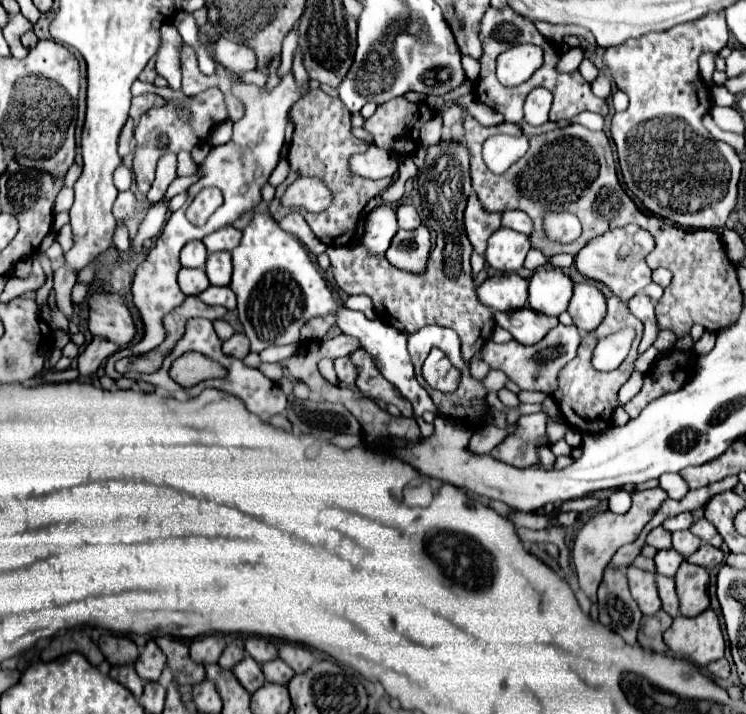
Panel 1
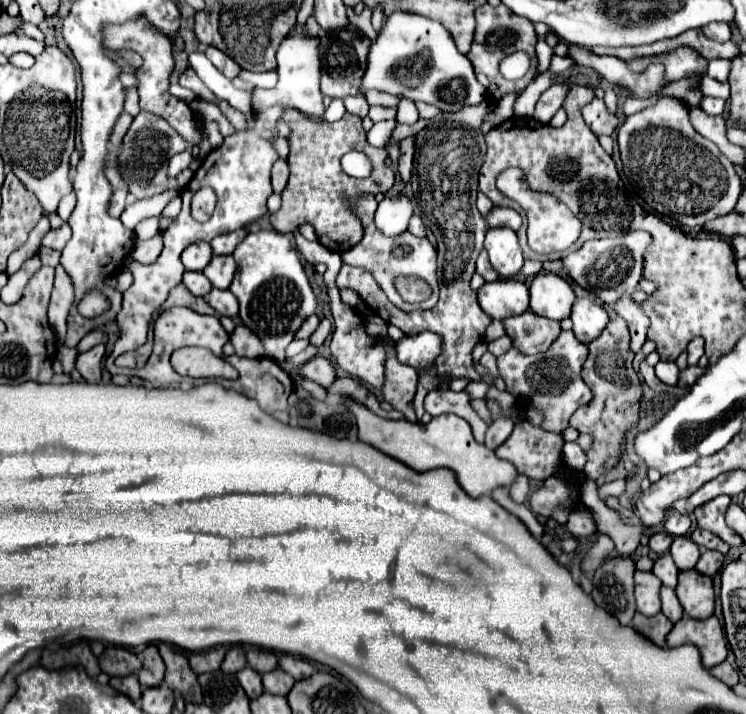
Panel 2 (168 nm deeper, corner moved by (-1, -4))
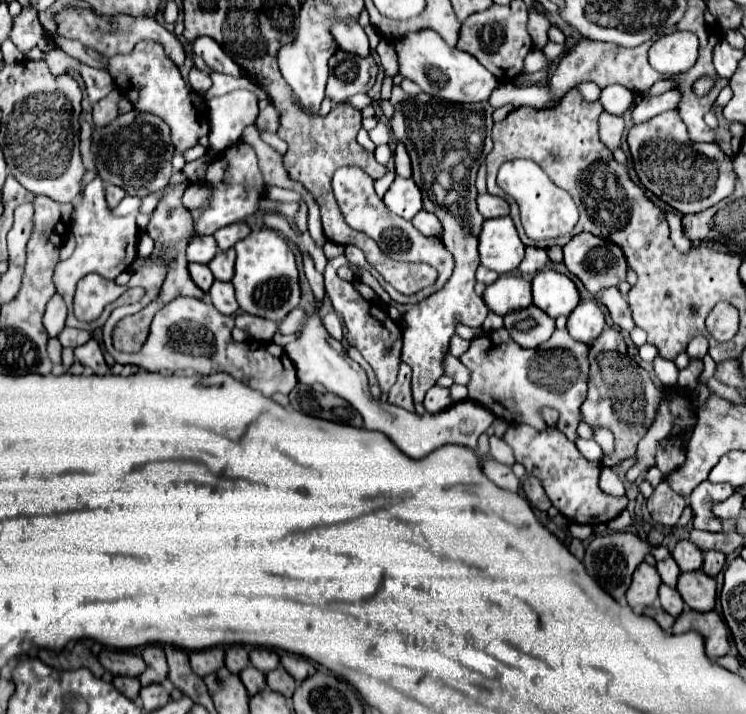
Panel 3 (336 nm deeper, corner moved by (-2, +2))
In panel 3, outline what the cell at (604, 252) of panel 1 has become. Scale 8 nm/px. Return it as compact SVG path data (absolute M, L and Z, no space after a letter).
M581 232L581 234L573 236L569 244L563 246L563 254L565 254L563 262L565 262L567 270L573 276L577 276L591 294L597 294L611 286L619 286L621 282L627 280L627 270L629 270L627 258L625 258L623 250L607 238L599 238L589 232Z

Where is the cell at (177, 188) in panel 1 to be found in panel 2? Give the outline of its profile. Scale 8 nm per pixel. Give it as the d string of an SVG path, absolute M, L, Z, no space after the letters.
M159 217L154 220L143 220L135 228L137 239L150 239L159 233Z

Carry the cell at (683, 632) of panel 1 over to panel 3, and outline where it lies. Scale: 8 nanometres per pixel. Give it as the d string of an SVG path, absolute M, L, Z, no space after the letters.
M687 608L677 616L673 634L683 634L689 630L695 630L705 638L707 656L711 660L717 660L729 652L729 628L717 612L695 612Z

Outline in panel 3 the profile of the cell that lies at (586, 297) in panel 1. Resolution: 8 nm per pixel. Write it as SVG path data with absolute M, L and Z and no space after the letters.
M581 300L577 308L569 314L567 330L575 340L591 342L605 328L605 314L593 300Z

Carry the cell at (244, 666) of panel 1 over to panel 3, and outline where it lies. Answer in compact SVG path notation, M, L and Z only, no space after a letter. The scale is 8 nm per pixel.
M247 666L239 676L251 696L255 696L259 690L265 688L265 674L261 670L257 670L255 666Z

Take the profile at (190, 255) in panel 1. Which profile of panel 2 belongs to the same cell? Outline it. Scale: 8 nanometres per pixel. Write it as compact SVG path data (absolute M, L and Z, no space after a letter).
M196 242L190 244L184 252L182 252L182 264L186 270L204 270L208 266L208 262L212 260L212 248L208 242Z

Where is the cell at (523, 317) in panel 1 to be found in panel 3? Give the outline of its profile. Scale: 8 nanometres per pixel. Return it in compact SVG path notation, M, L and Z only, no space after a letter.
M529 306L507 314L505 328L519 346L537 348L555 332L555 320L549 318L543 310L537 310L537 306Z

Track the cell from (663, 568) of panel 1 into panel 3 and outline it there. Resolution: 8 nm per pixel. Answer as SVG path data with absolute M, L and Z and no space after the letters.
M667 556L661 562L657 562L657 570L659 570L659 574L661 574L661 578L663 578L665 584L669 584L669 586L675 586L677 584L677 578L679 578L681 570L679 570L677 562L671 556Z

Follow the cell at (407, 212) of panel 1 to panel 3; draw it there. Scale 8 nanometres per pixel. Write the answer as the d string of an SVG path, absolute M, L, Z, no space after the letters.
M421 210L421 212L419 212L411 222L413 222L413 226L415 226L421 234L425 234L425 236L437 236L437 234L441 232L439 218L437 218L437 216L433 216L431 212Z

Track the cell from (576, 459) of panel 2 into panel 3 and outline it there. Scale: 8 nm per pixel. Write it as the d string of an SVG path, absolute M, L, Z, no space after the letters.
M577 438L575 440L575 446L577 450L587 458L587 460L599 460L601 458L601 448L593 442L593 440L583 440L583 438Z

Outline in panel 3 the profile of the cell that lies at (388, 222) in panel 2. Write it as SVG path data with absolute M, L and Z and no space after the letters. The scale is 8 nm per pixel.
M395 176L391 188L387 190L387 194L383 198L383 202L391 214L397 214L405 220L411 220L423 208L421 192L415 186L415 182L411 178L405 180L401 176Z

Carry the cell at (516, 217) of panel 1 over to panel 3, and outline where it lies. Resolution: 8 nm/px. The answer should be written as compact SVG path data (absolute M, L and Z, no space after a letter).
M491 194L479 196L477 206L479 206L479 212L483 214L483 218L509 216L509 204L507 204L507 200L503 200L499 196L491 196Z

